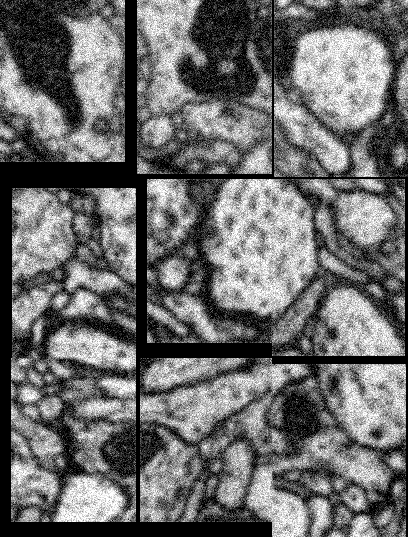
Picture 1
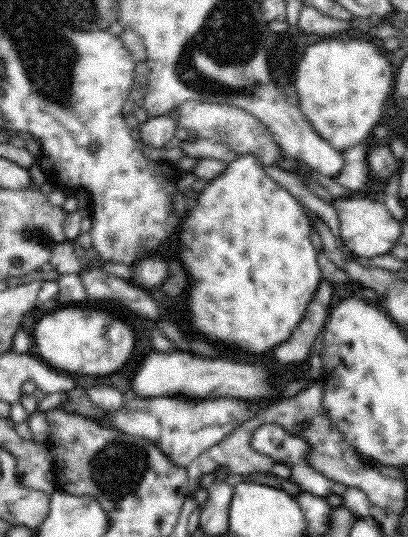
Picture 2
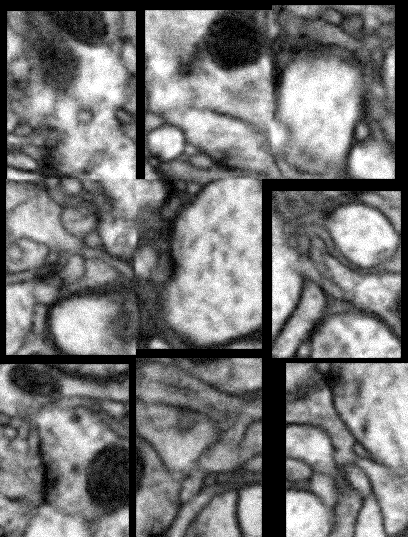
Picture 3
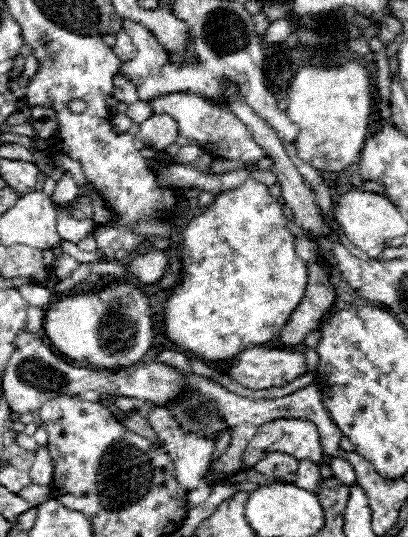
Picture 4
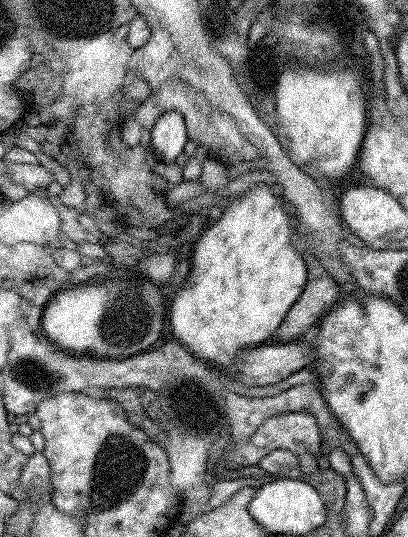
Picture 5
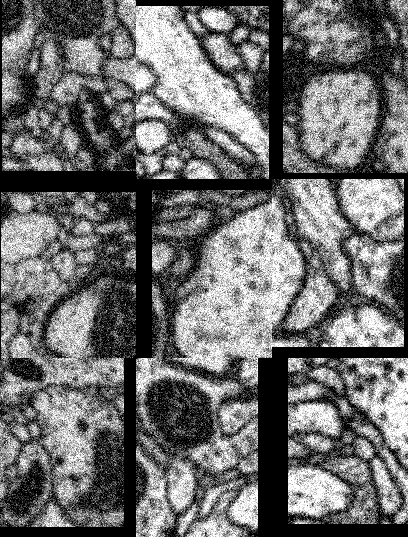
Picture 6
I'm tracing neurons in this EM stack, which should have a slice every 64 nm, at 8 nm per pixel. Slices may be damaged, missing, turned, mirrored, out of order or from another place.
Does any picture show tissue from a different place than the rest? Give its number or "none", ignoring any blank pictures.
none

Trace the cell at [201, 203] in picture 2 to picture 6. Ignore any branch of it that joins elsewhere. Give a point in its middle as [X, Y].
[255, 300]

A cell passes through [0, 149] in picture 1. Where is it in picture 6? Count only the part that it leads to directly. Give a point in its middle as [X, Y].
[49, 164]

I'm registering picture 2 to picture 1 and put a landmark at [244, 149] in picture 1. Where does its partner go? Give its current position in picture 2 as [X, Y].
[237, 148]

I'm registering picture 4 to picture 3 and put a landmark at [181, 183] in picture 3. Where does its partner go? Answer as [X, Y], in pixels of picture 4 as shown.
[192, 193]

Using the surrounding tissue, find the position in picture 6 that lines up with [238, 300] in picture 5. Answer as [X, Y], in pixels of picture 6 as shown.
[255, 312]

